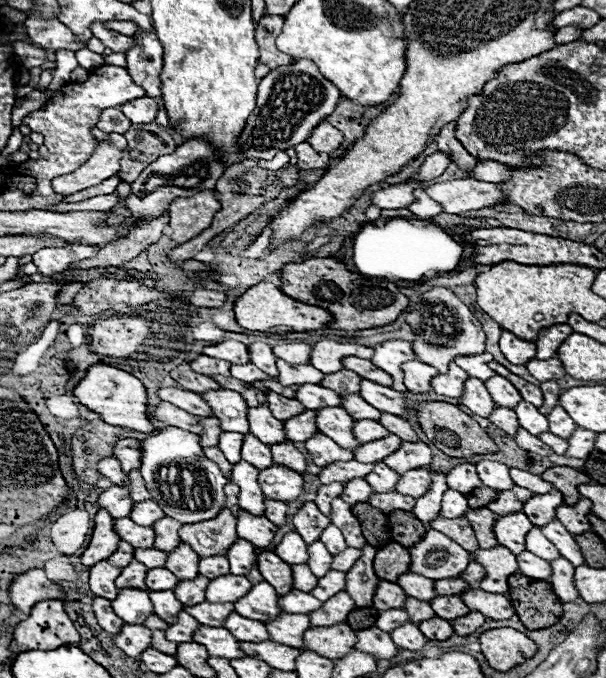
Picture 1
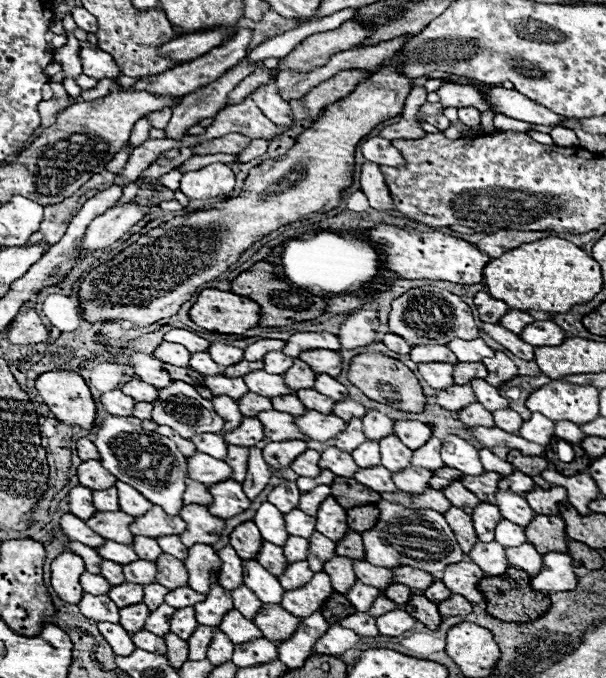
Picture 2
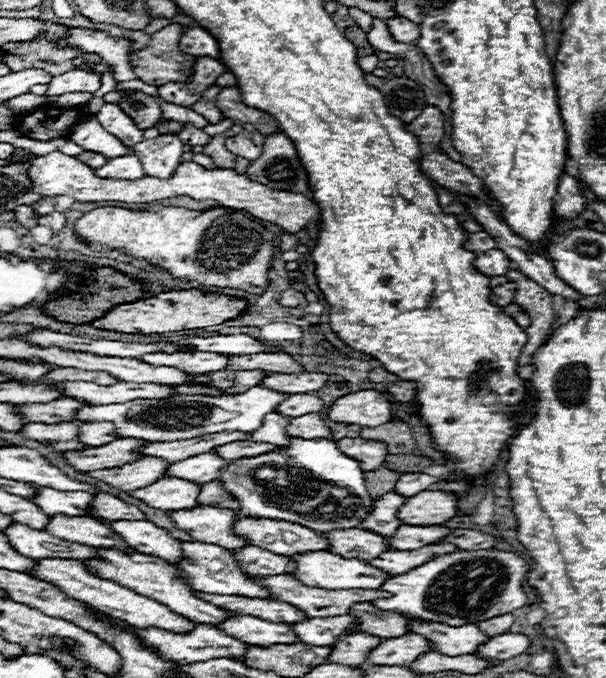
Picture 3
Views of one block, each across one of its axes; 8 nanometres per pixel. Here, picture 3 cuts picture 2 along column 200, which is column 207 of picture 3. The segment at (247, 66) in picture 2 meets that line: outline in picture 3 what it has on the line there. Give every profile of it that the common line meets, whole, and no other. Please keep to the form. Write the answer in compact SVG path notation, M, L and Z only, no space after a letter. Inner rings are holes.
M210 86L208 90L202 92L200 100L190 106L194 112L198 112L200 116L204 116L210 124L218 124L218 122L224 118L224 116L220 114L220 110L216 108L216 96L220 94L220 90L222 90L220 86Z

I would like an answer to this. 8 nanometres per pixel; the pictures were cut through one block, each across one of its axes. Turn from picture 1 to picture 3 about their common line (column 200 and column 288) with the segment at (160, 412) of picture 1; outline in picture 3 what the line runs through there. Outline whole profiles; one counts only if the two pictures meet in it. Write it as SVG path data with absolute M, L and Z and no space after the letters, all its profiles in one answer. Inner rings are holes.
M306 414L300 418L290 418L288 424L288 434L296 438L324 438L324 440L334 440L332 430L326 426L320 414Z

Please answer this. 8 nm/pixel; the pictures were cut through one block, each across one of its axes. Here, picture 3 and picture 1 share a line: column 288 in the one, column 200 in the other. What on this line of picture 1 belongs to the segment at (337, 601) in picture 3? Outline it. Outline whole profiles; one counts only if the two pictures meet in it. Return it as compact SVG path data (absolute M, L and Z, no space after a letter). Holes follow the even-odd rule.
M198 576L196 580L182 580L174 588L174 594L184 606L196 606L196 602L206 602L204 590L206 590L208 582L210 580L204 576Z

